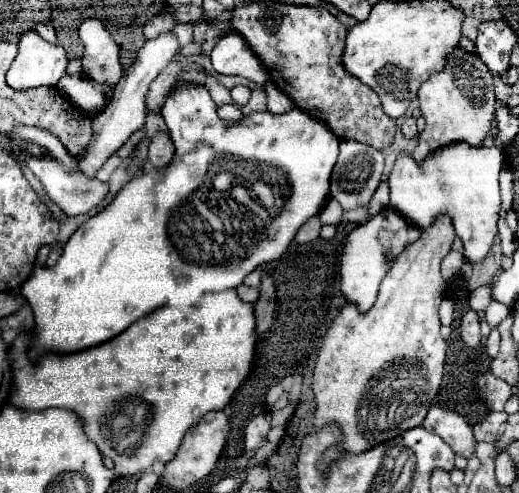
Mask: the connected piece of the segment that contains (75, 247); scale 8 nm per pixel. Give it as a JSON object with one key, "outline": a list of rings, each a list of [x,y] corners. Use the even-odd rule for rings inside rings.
{"outline":[[[187,85],[165,99],[161,117],[171,137],[175,137],[173,161],[157,173],[141,173],[133,177],[103,211],[87,219],[69,237],[55,267],[35,267],[29,281],[23,285],[21,293],[35,313],[35,329],[39,333],[35,335],[31,357],[37,357],[47,349],[55,353],[73,353],[95,347],[113,339],[139,317],[145,317],[163,305],[181,305],[185,301],[187,305],[193,305],[201,293],[239,287],[261,263],[279,259],[295,239],[297,229],[317,215],[329,199],[329,177],[339,155],[339,139],[327,125],[321,125],[297,107],[283,115],[253,112],[241,121],[231,123],[219,119],[215,103],[205,87]],[[261,167],[267,167],[267,211],[245,211],[243,215],[223,213],[219,205],[229,205],[235,187],[241,185],[251,195],[251,189],[259,181],[257,169]],[[269,211],[281,211],[283,215],[267,215]],[[253,215],[253,225],[241,225],[245,217]],[[241,235],[249,235],[249,243],[245,243]]]}

